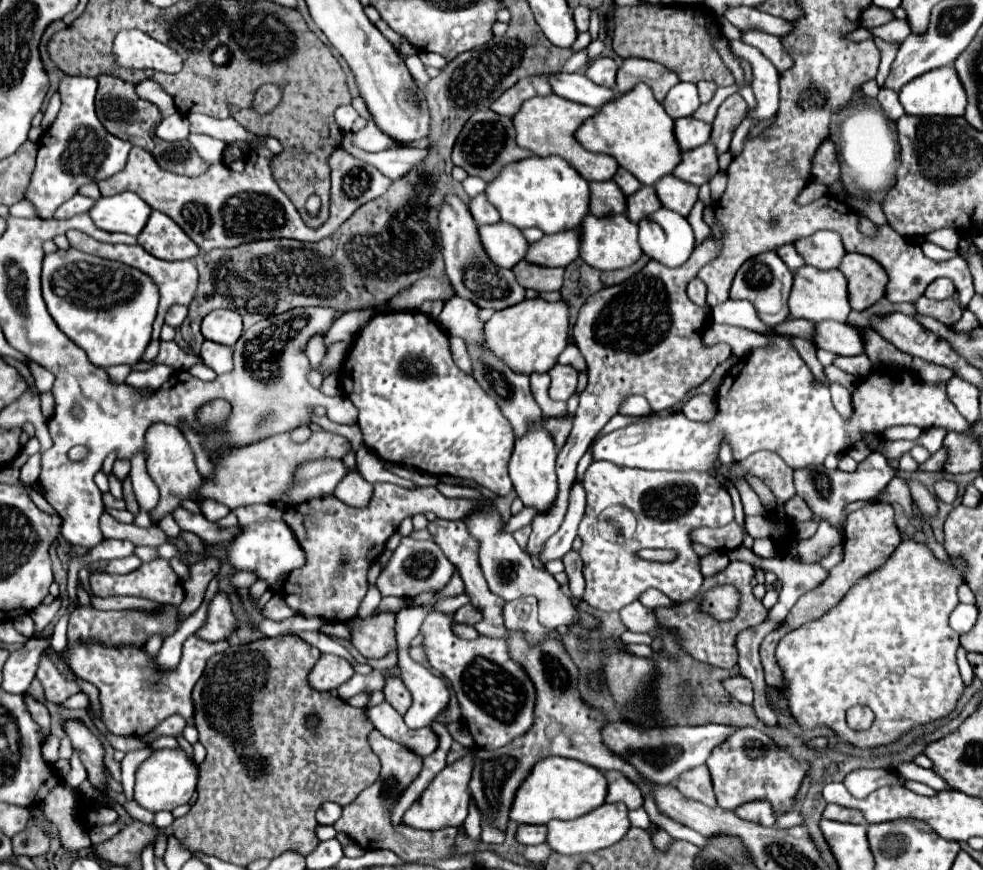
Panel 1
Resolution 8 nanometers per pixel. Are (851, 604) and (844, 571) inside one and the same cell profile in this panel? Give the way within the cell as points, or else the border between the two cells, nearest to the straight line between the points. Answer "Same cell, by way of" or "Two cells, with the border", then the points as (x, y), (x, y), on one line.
Two cells, with the border (815, 619), (819, 619), (832, 607), (837, 606), (839, 600), (842, 600), (842, 597), (864, 575), (875, 571), (883, 564)

